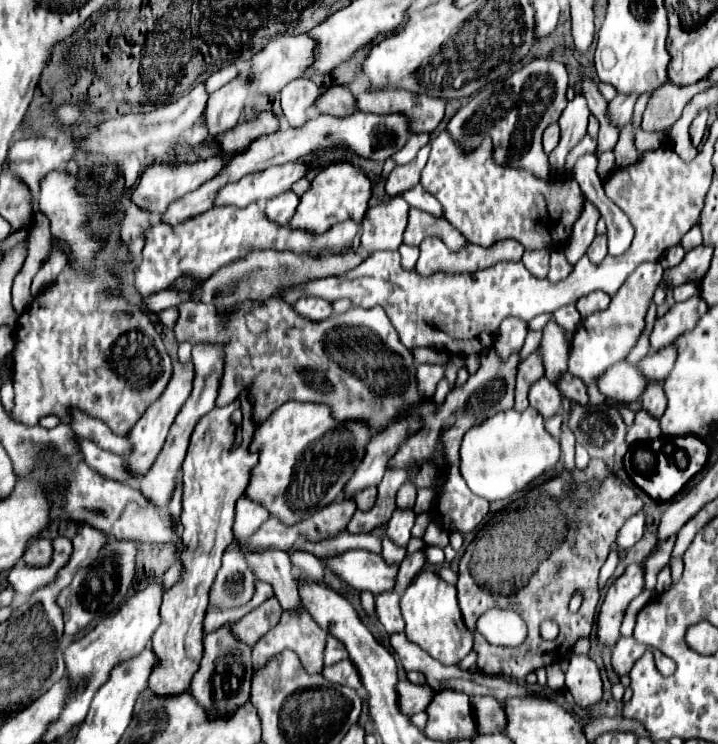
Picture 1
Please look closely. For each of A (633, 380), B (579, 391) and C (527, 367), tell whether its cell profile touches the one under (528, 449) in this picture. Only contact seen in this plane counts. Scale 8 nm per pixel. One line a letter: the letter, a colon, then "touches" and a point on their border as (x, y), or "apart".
A: apart
B: apart
C: touches (518, 410)

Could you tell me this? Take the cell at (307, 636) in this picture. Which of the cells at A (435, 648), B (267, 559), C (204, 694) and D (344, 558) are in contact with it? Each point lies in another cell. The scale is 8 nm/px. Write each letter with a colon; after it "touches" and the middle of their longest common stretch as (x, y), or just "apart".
A: apart
B: touches (293, 609)
C: touches (251, 660)
D: apart

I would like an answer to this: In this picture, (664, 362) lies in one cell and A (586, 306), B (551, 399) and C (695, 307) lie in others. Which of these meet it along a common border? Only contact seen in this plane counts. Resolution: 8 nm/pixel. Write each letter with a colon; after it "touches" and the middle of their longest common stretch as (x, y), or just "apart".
A: apart
B: apart
C: touches (662, 348)

